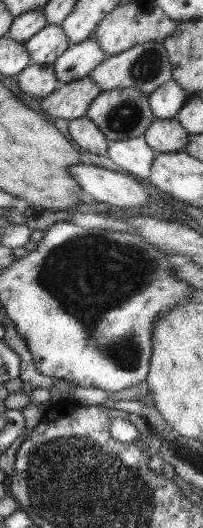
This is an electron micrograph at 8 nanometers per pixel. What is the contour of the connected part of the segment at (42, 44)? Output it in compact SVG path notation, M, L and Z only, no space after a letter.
M46 24L24 42L24 47L31 63L52 65L66 50L68 42L60 25Z

